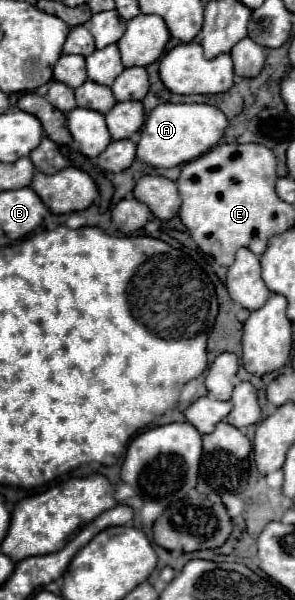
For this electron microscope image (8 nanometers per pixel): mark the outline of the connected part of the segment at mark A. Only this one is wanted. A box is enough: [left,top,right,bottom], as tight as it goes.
[137,104,227,168]

